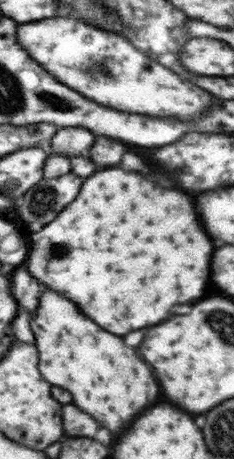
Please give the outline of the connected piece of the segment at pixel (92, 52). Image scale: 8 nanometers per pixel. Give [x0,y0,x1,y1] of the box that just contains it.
[18,18,212,120]

